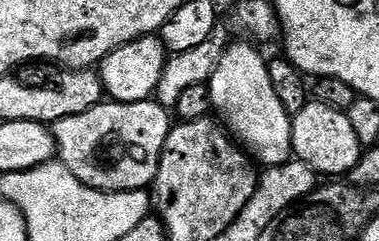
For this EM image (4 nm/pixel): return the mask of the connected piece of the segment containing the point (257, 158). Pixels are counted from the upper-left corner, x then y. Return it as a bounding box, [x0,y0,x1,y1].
[207,44,293,167]

